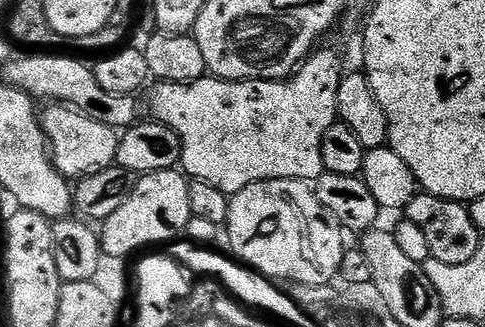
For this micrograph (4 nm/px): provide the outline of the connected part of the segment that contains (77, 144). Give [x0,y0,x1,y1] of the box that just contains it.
[41,102,119,178]

